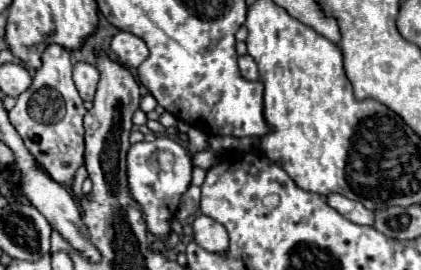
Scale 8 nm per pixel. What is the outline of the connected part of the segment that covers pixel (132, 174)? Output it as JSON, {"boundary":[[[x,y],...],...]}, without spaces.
{"boundary":[[[157,137],[155,141],[147,143],[135,143],[127,151],[127,183],[129,193],[133,199],[141,205],[141,211],[145,215],[147,231],[155,237],[165,237],[171,233],[169,221],[173,219],[181,195],[187,191],[191,183],[191,169],[193,163],[189,161],[187,151],[177,145],[177,141]]]}

